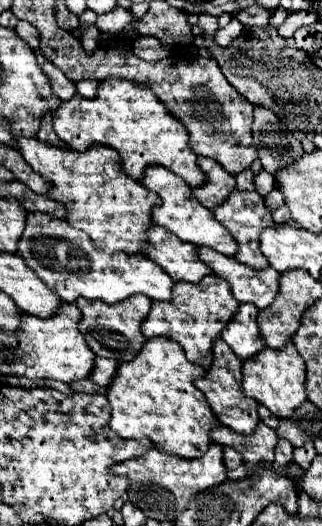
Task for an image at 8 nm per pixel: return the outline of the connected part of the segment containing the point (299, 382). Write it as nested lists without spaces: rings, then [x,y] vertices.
[[[293,344],[283,350],[265,348],[257,358],[243,362],[243,392],[269,408],[277,418],[291,418],[293,412],[305,404],[305,362]]]

